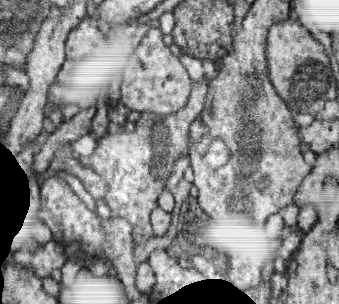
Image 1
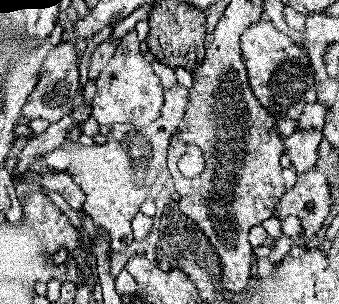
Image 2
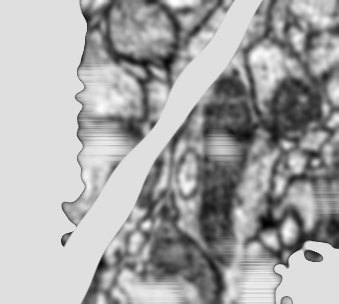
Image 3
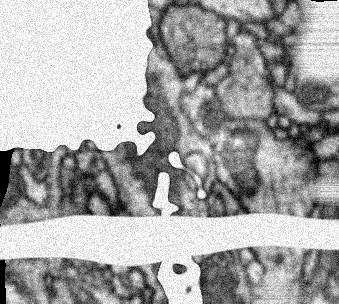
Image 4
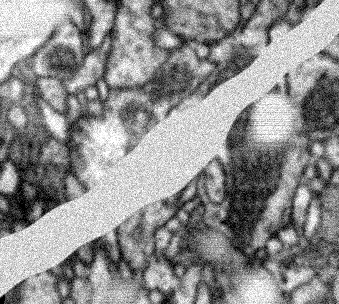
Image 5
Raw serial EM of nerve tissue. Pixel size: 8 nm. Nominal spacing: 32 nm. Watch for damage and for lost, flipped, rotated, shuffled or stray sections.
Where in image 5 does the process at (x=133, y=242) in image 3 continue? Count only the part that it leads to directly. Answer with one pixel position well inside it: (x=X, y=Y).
(x=164, y=237)

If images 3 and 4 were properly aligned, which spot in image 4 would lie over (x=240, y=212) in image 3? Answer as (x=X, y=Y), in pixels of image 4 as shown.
(x=142, y=199)

